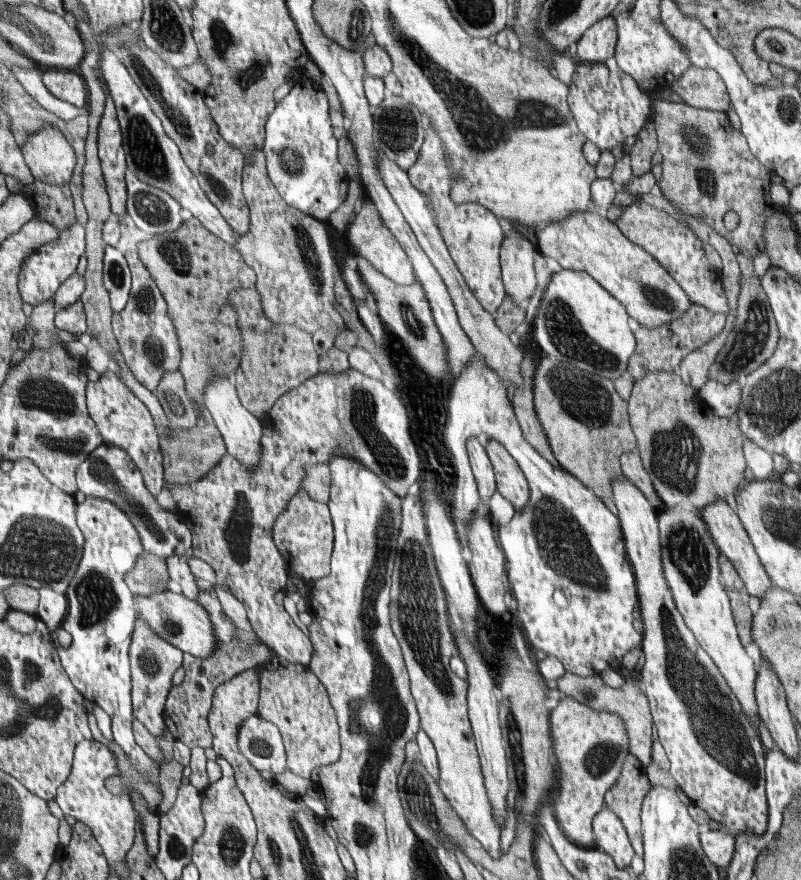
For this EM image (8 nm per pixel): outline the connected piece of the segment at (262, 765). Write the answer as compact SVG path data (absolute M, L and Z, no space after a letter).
M258 710L244 722L239 728L239 751L260 771L283 773L287 768L287 753L279 727L260 716Z

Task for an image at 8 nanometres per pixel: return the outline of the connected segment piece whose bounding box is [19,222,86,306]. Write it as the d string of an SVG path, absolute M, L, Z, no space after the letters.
M75 222L65 230L59 230L57 240L41 246L24 260L19 274L19 291L23 301L34 306L52 299L59 287L75 274L78 260L84 252L86 252L86 228L82 224Z

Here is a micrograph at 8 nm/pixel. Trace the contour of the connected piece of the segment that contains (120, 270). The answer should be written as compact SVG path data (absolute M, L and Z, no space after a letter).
M105 245L103 256L104 286L109 292L113 312L120 312L127 306L131 292L131 269L126 255L118 249Z

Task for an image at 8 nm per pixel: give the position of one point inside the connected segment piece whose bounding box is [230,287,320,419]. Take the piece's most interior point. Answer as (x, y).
(277, 358)

